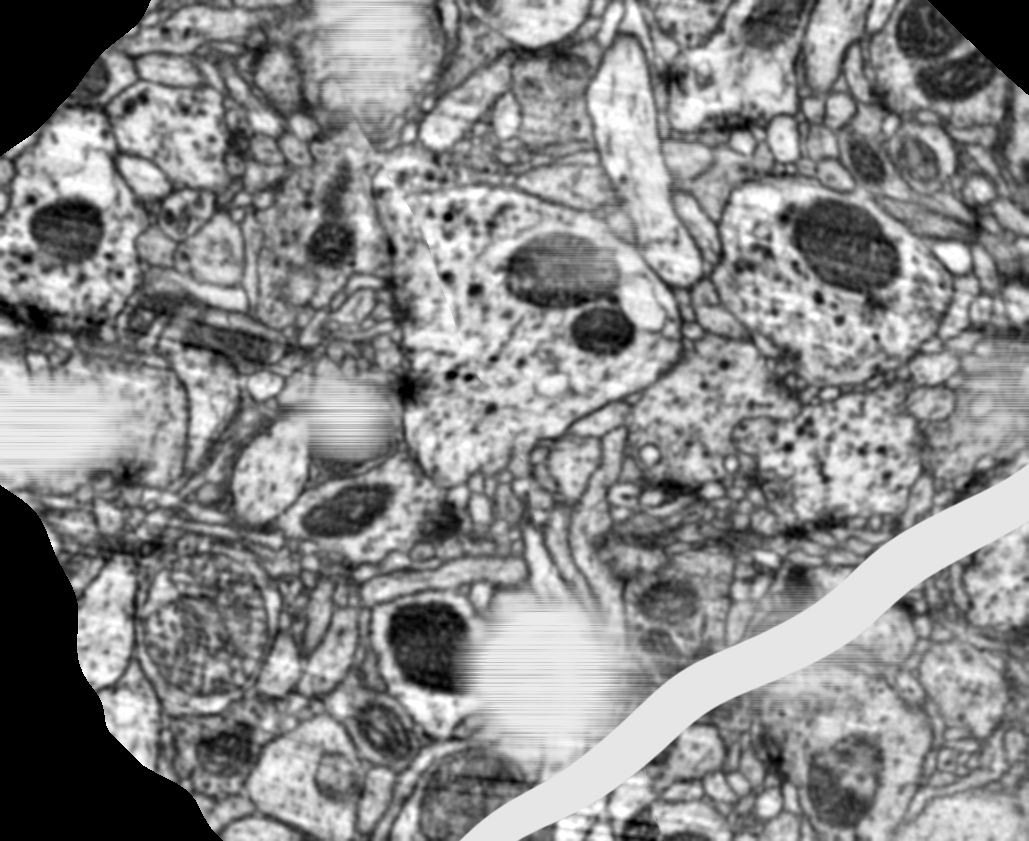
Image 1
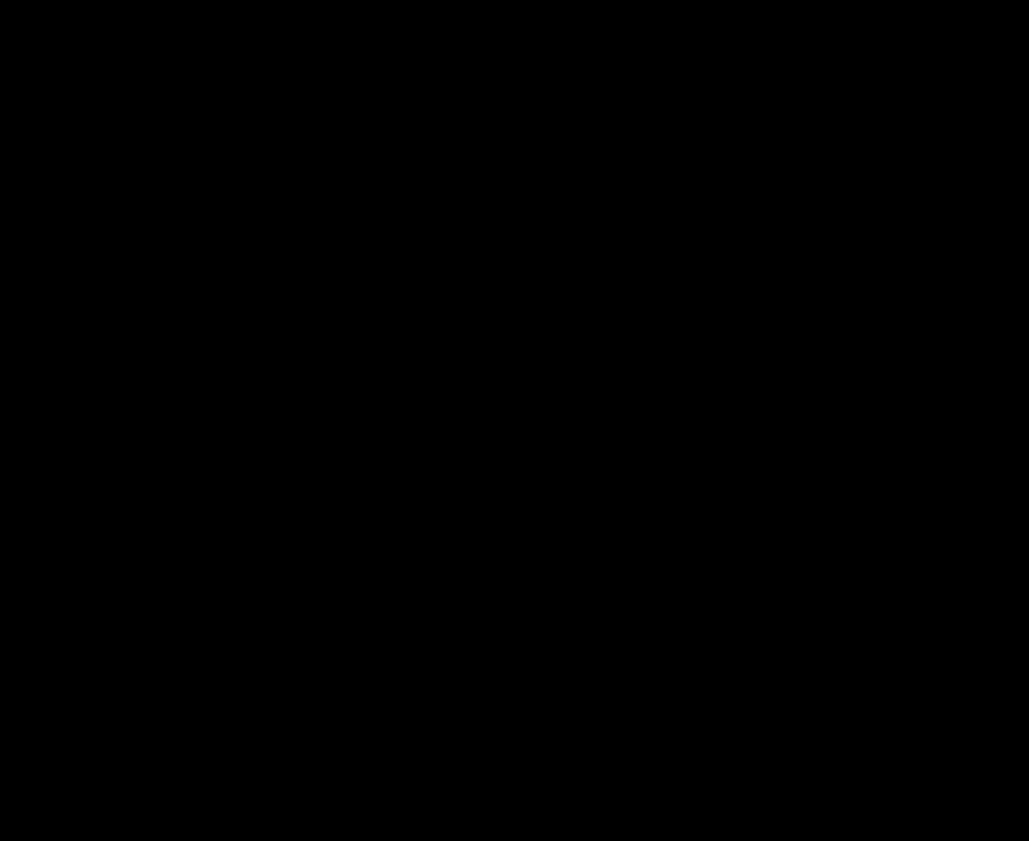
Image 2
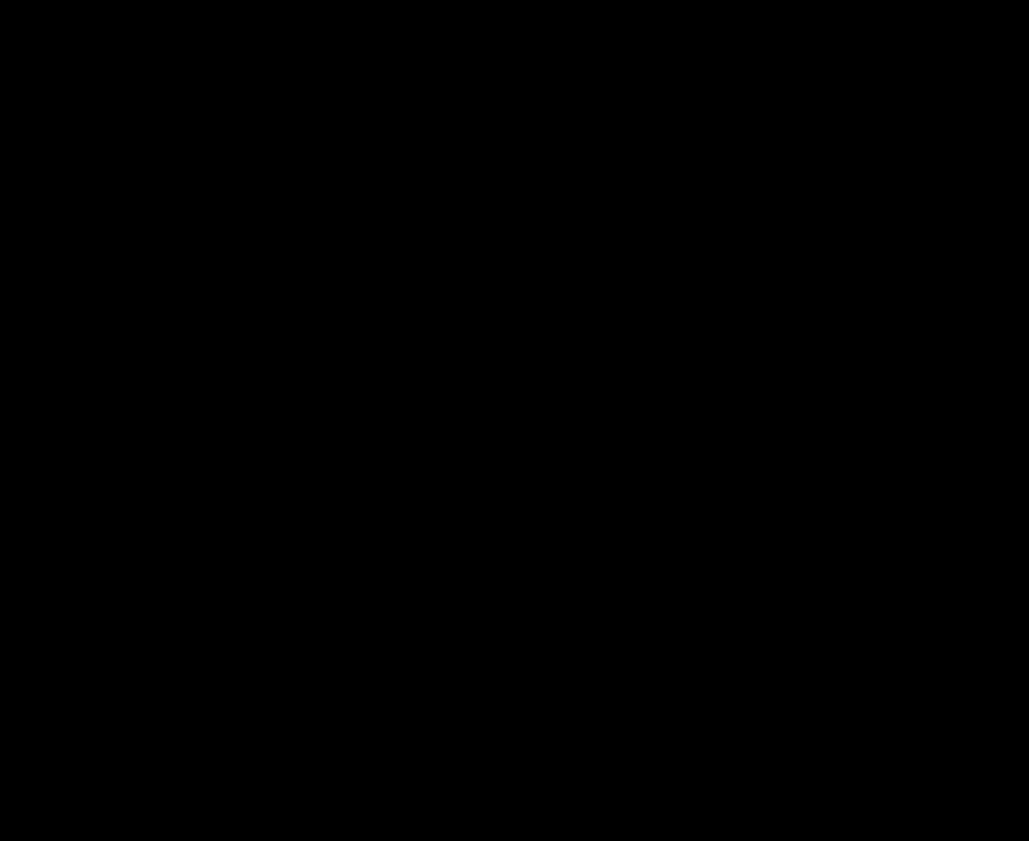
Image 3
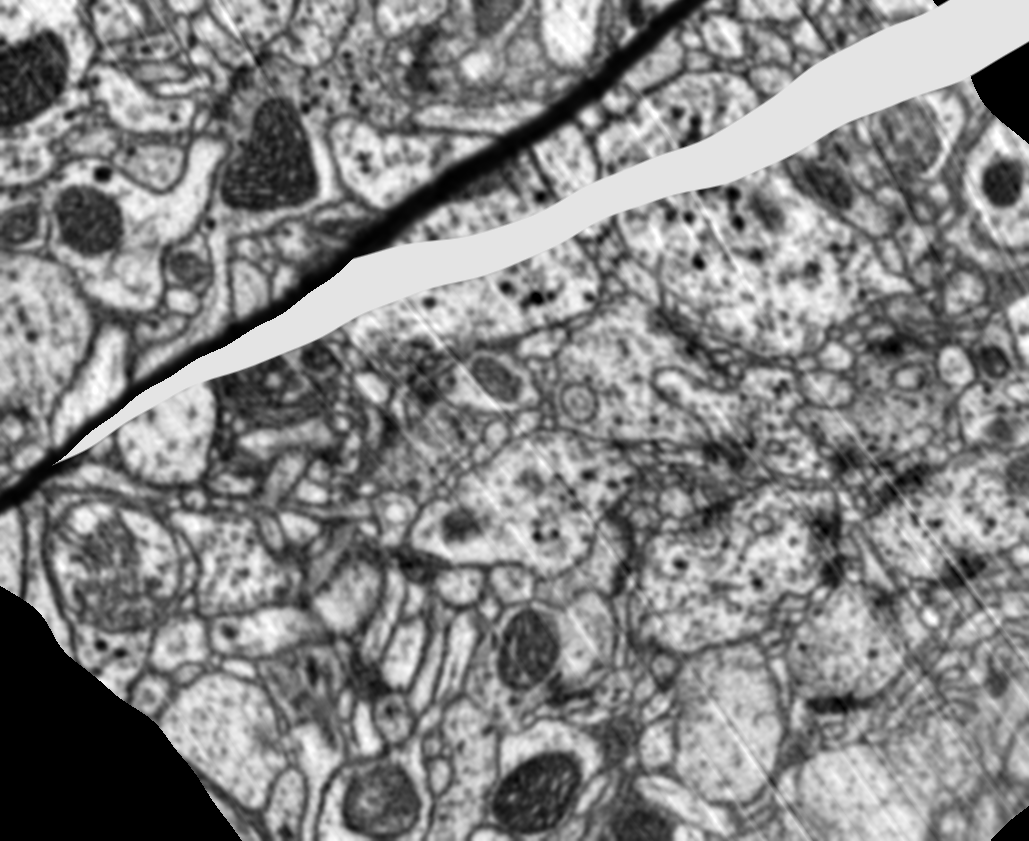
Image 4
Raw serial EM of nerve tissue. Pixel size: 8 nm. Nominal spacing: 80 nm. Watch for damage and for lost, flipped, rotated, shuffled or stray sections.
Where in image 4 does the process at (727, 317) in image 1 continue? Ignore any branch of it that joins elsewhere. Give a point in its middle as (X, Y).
(635, 278)

